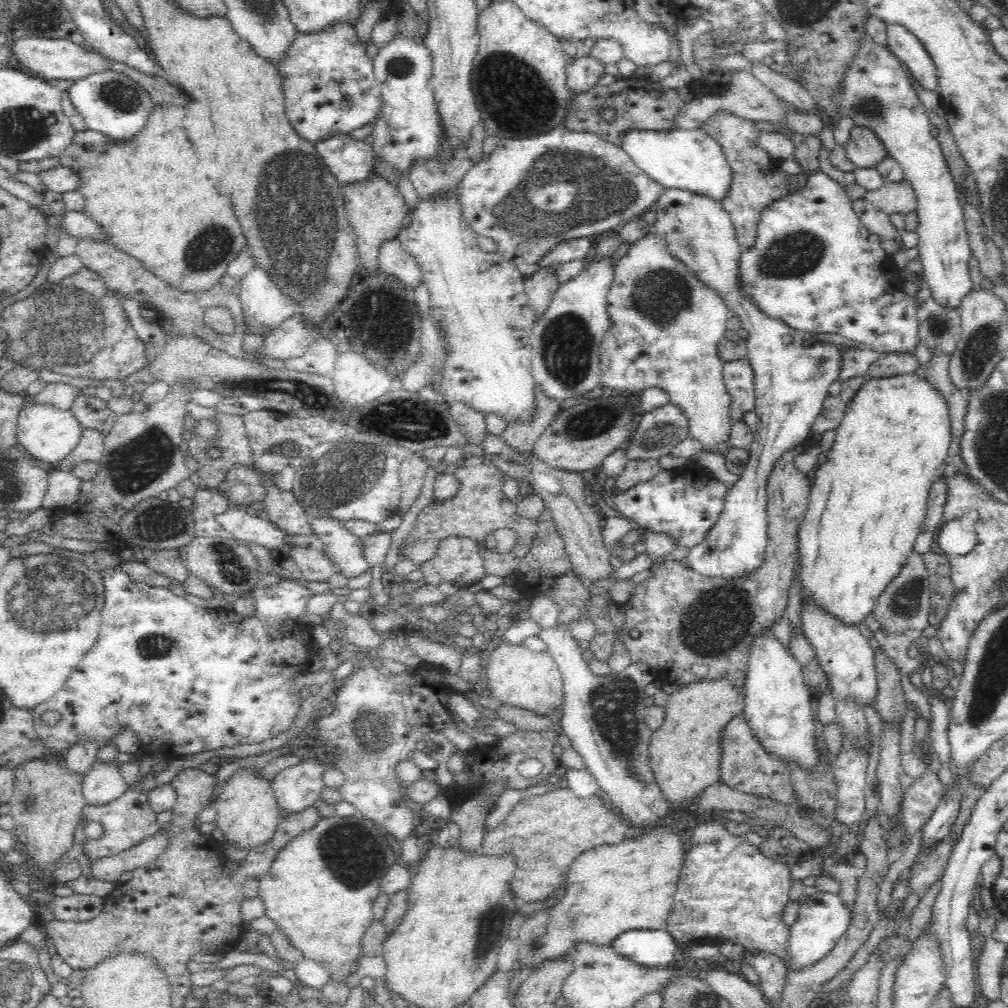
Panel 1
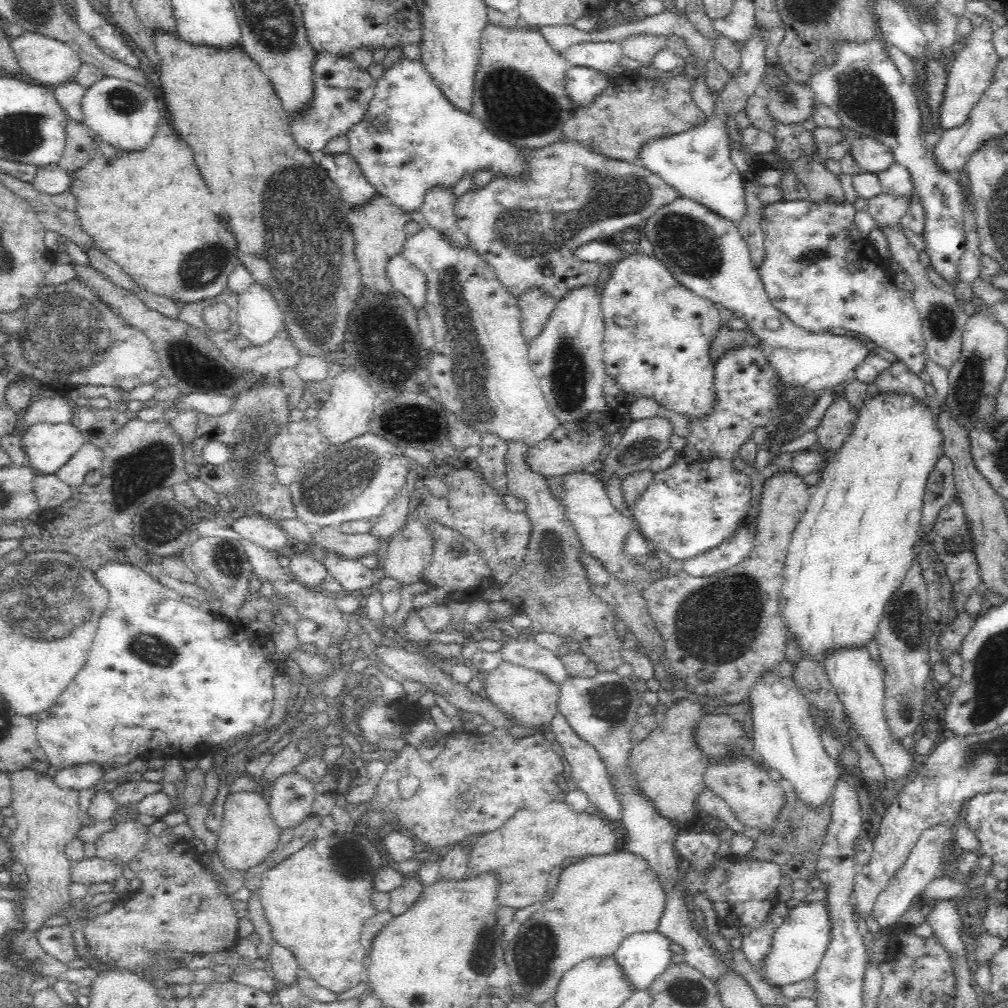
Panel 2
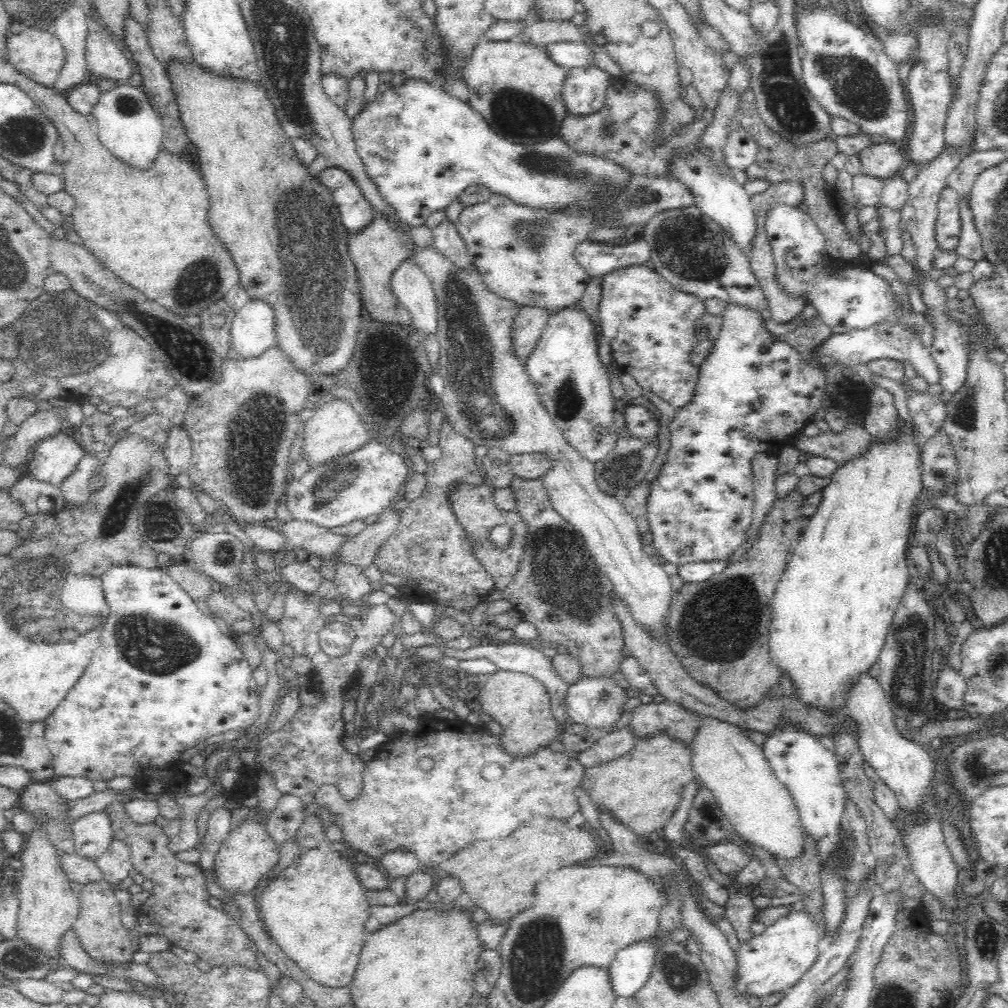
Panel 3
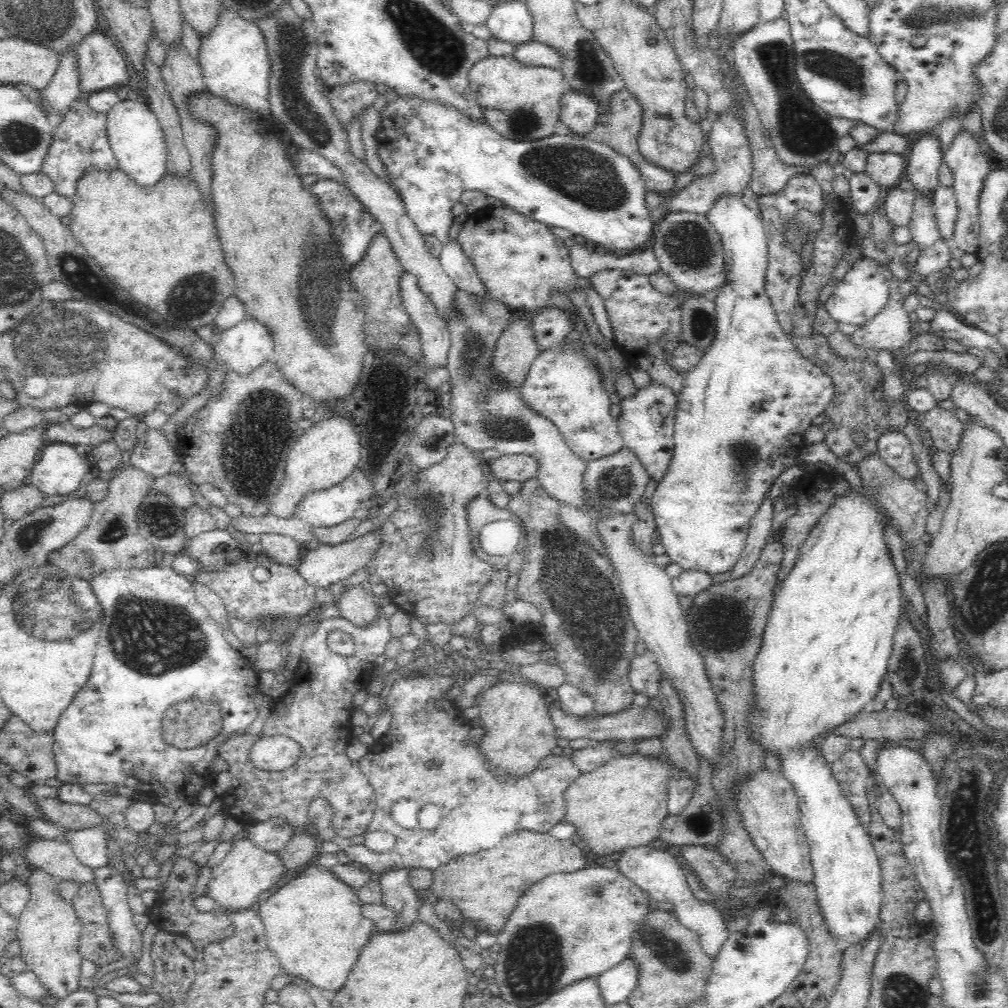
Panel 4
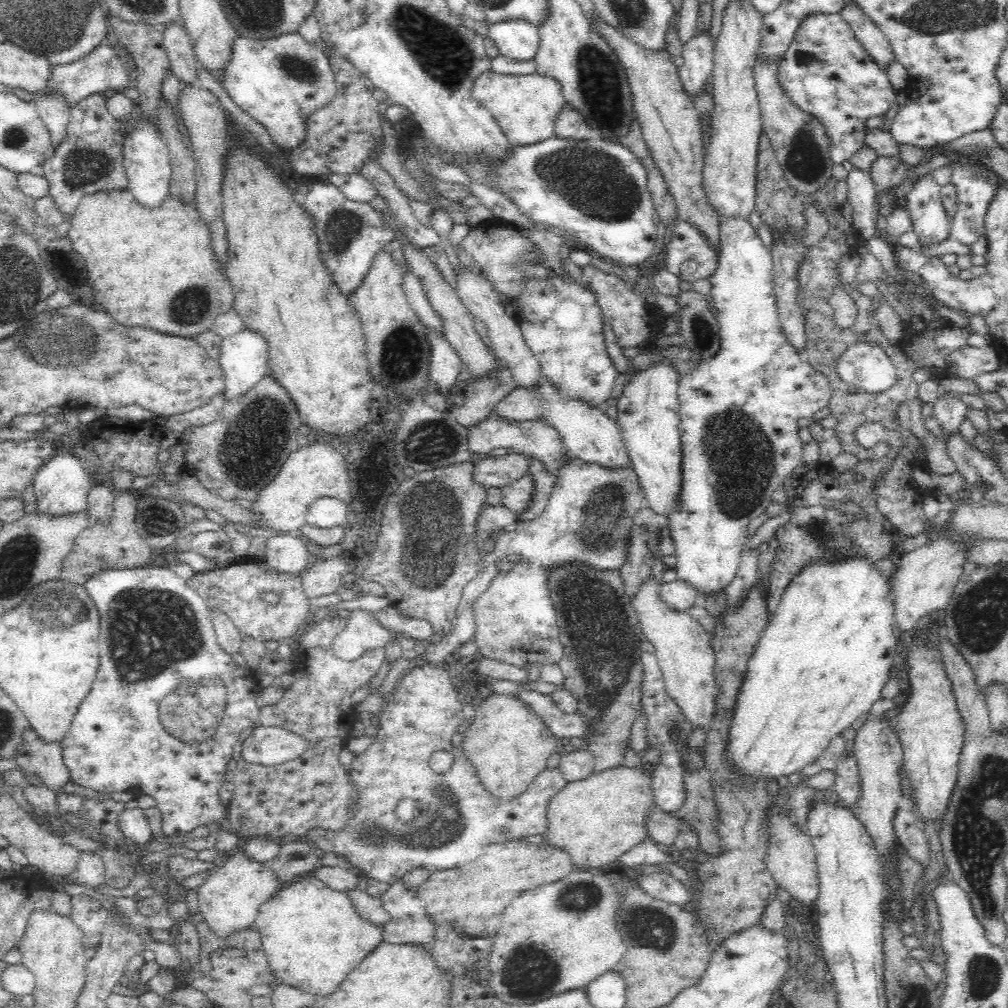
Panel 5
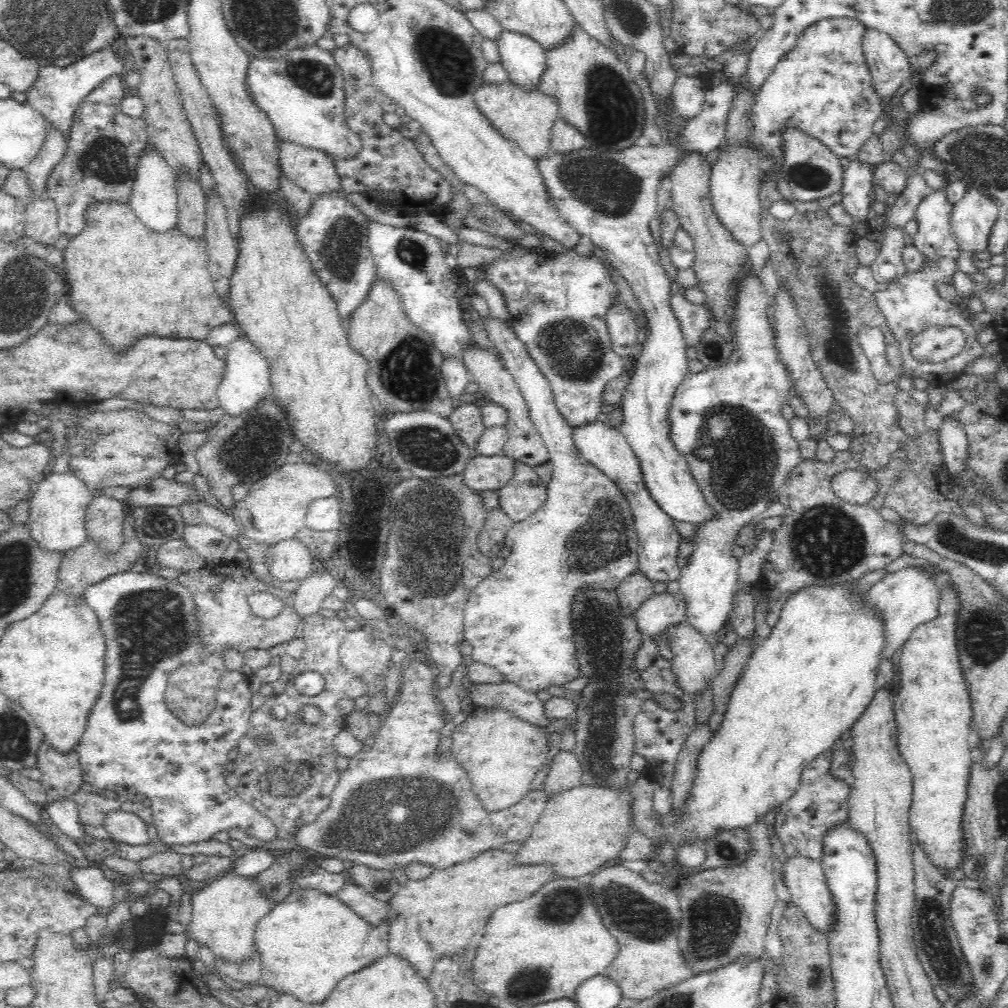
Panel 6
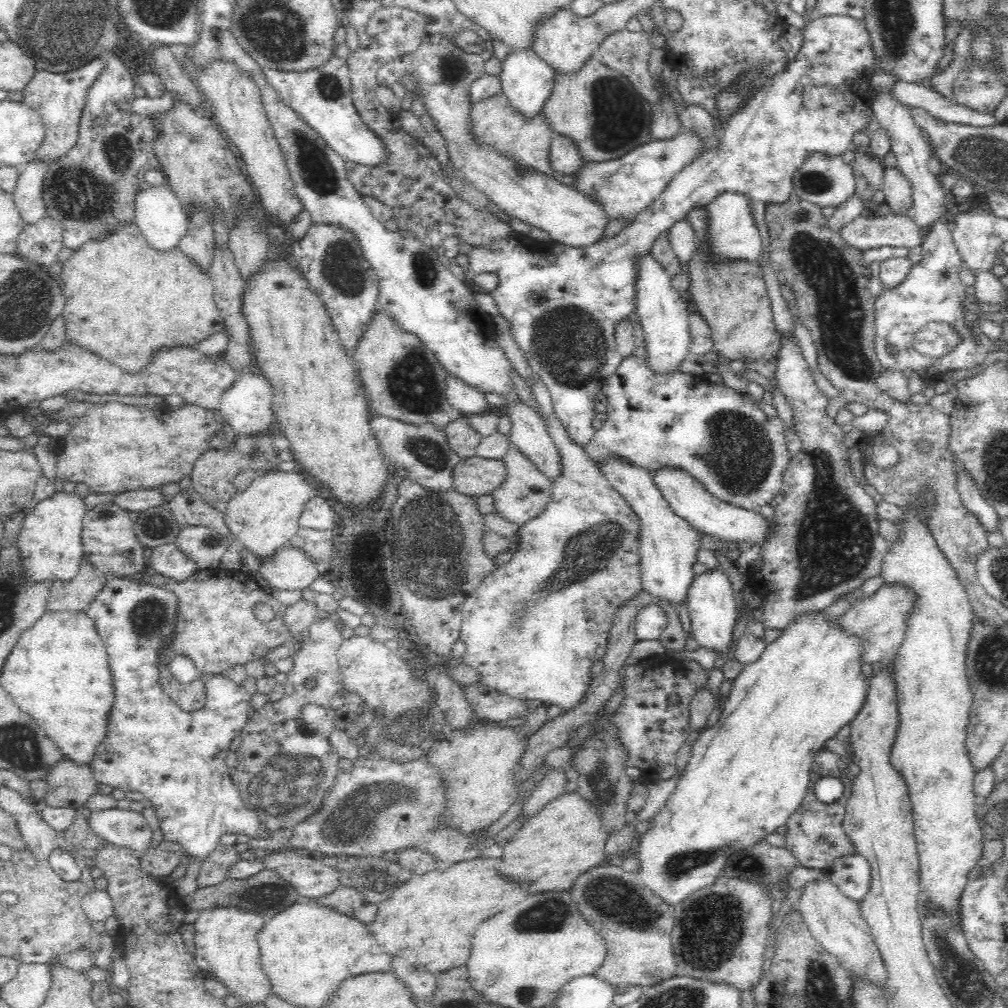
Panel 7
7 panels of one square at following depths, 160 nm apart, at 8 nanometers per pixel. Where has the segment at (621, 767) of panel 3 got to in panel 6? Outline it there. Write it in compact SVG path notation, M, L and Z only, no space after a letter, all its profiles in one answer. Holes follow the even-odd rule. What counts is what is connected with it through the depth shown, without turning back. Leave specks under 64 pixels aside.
M584 785L547 798L542 814L527 837L512 848L514 864L549 866L552 878L586 878L603 864L618 862L623 838L630 828L629 789L614 791Z

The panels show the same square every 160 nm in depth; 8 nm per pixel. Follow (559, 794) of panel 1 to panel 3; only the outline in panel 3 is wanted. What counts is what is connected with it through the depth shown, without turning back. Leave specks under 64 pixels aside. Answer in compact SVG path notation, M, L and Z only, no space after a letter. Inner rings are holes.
M534 818L530 824L514 830L512 836L496 846L470 844L462 852L456 852L448 860L442 861L440 872L455 878L462 890L471 898L477 908L486 914L486 921L494 925L504 925L522 908L530 906L532 888L544 872L572 866L596 855L599 838L587 826L568 828L567 821L553 818Z

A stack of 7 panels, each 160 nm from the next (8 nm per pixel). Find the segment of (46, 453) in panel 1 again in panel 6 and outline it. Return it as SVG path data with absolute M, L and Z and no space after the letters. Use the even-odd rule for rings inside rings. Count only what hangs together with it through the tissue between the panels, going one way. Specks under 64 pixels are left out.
M71 472L47 473L44 479L35 484L31 499L28 501L28 519L24 523L27 534L45 552L66 554L88 543L85 529L85 514L90 502L92 491Z

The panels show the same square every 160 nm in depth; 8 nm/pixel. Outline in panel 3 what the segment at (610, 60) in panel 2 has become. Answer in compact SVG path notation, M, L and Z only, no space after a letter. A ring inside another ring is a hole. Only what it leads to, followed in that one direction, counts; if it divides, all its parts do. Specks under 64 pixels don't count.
M553 42L543 47L543 51L563 69L594 65L594 53L584 42Z

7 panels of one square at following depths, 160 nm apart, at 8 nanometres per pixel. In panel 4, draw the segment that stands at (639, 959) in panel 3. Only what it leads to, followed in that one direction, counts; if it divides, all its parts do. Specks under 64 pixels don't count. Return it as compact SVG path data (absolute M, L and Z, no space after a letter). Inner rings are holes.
M627 958L597 976L595 979L599 988L599 995L605 1006L626 1001L634 990L637 976L638 971L635 964Z

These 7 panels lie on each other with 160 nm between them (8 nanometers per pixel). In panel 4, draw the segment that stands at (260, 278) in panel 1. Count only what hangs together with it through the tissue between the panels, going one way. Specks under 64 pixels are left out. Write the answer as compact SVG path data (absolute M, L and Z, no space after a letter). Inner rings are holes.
M246 316L238 326L221 331L212 343L216 357L240 378L249 376L266 362L275 362L270 331Z

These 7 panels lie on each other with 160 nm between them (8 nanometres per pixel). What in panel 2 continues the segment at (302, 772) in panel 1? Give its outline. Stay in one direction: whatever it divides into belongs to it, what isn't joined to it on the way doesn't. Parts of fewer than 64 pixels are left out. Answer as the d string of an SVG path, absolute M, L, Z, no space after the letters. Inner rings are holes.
M292 772L279 776L266 795L271 817L281 831L294 828L310 817L317 796L314 785Z

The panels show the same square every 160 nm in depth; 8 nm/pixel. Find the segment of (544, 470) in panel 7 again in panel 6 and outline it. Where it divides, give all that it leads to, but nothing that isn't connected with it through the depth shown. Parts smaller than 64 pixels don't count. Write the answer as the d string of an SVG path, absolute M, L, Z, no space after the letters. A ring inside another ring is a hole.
M480 347L466 350L462 362L468 369L470 380L474 380L479 385L486 398L493 401L494 404L502 406L506 411L507 419L504 427L507 430L508 438L504 448L504 455L533 467L542 466L542 464L549 462L549 452L542 441L538 429L536 429L530 418L526 399L522 396L519 386L510 374L510 371L504 368L504 364L499 362L493 354L482 350Z

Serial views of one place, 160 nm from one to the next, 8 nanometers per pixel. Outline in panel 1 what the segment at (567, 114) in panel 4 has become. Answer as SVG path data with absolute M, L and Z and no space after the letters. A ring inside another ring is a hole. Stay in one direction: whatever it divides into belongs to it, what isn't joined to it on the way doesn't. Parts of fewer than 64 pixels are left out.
M587 56L573 58L567 65L567 85L573 94L582 94L594 88L604 74L604 65Z

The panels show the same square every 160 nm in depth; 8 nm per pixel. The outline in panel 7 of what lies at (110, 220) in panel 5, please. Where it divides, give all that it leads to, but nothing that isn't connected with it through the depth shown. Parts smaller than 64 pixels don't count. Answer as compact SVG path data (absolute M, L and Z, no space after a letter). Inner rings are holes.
M125 225L120 231L111 235L106 241L86 242L80 250L74 251L74 254L62 264L62 272L57 278L61 283L62 295L66 298L66 307L61 314L63 318L63 326L65 326L65 337L67 344L79 348L79 350L88 350L94 356L115 364L122 372L126 374L138 374L142 372L142 368L146 368L158 352L162 350L174 350L174 348L191 348L195 347L200 340L204 339L215 332L223 332L225 330L225 322L220 314L217 305L213 300L213 284L208 274L200 272L199 268L192 268L192 262L188 262L188 258L181 253L179 248L172 248L172 252L162 252L160 256L154 252L146 244L146 238L142 236L142 232L138 232L138 228L132 225Z

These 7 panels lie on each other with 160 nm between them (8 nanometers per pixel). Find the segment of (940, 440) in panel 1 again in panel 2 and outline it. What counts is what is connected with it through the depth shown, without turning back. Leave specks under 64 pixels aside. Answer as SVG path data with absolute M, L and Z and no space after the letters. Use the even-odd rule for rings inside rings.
M878 394L870 396L864 406L858 410L858 418L854 422L854 432L838 452L828 457L828 466L822 470L820 482L812 488L811 499L807 504L806 514L802 516L792 534L786 560L783 566L782 584L779 588L778 606L779 614L783 620L783 627L788 633L788 640L794 640L798 652L804 661L818 663L824 666L831 655L839 651L860 651L866 649L866 644L878 635L878 624L884 616L884 608L888 600L892 599L894 591L898 590L904 582L905 574L914 562L914 546L919 541L919 525L921 524L921 506L928 475L932 472L933 464L942 452L942 433L933 423L929 407L916 398L904 394Z

